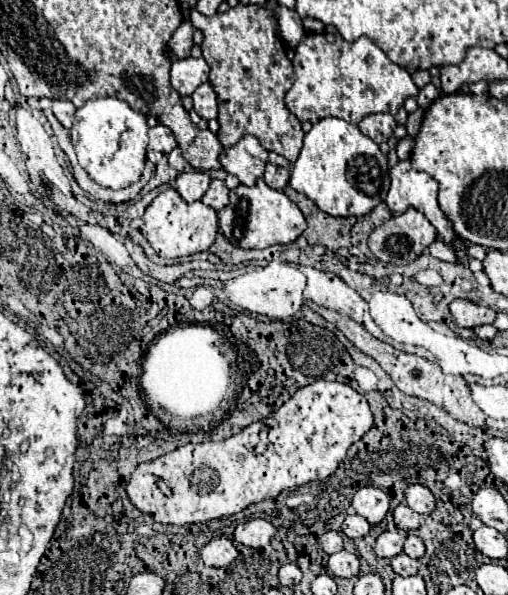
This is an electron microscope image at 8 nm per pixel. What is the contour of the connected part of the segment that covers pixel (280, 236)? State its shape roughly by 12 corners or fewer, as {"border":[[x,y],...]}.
{"border":[[264,179],[230,191],[218,211],[242,249],[294,243],[306,219]]}

